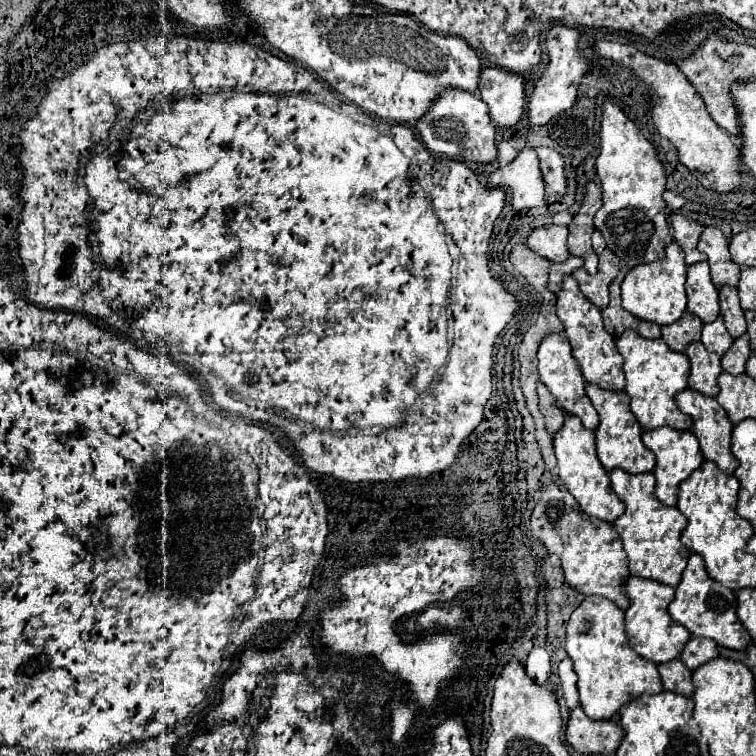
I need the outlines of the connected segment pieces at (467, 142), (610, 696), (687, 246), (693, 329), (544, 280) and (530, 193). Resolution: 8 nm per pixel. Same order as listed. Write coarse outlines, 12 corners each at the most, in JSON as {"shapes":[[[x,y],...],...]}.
{"shapes":[[[446,90],[416,132],[430,152],[482,164],[498,158],[480,96]],[[586,596],[566,626],[582,710],[610,720],[662,692],[624,612]],[[672,214],[674,240],[686,264],[706,260],[696,244],[702,226],[682,214]],[[690,312],[670,326],[662,326],[662,340],[684,352],[698,342],[702,320]],[[526,244],[510,252],[514,268],[546,294],[550,260]],[[524,148],[488,178],[516,210],[546,204],[540,160]]]}

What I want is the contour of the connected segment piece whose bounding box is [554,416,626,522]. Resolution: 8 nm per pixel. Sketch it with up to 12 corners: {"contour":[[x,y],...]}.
{"contour":[[574,416],[554,436],[558,476],[580,508],[614,522],[624,502]]}

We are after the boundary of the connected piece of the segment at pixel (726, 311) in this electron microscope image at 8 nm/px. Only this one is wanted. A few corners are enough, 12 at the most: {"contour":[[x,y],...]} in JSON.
{"contour":[[720,288],[720,312],[732,338],[746,334],[736,288]]}

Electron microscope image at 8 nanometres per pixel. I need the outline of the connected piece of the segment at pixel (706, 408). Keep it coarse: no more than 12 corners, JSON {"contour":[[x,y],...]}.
{"contour":[[690,390],[676,404],[694,420],[704,458],[732,476],[734,424],[714,398]]}

